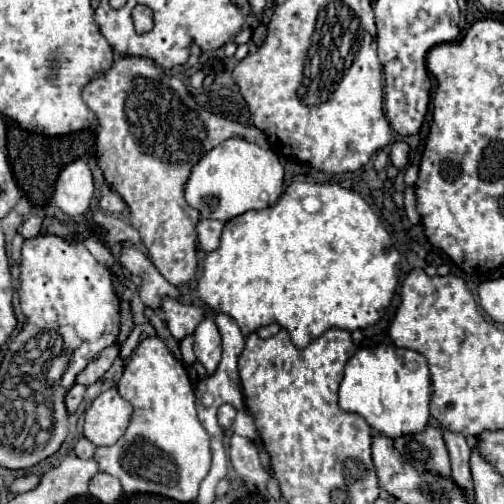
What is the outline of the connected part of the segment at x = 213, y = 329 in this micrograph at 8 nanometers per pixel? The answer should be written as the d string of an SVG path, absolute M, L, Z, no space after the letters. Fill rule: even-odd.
M206 317L194 331L194 353L196 359L206 367L208 375L216 373L222 355L222 337L214 319Z

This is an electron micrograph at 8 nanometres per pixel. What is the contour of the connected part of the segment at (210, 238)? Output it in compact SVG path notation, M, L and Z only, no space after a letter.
M200 219L196 225L196 233L198 233L198 247L202 251L214 251L220 243L220 233L222 233L224 223L216 221L216 219Z

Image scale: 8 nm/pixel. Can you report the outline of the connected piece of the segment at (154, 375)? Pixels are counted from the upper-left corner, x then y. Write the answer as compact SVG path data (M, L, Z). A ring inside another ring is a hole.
M144 339L134 353L130 355L128 363L124 365L122 379L118 381L118 393L132 403L134 411L128 423L126 433L120 437L118 443L110 447L98 447L94 459L100 461L100 471L116 475L122 483L124 493L156 493L170 497L180 503L190 503L198 495L198 487L204 481L204 477L210 471L210 441L208 433L198 421L196 415L196 397L194 397L194 387L190 385L190 379L186 375L186 369L182 363L178 363L168 347L160 339Z

